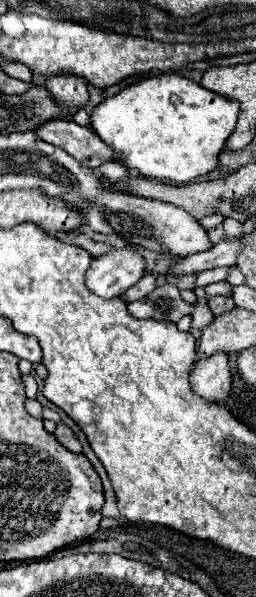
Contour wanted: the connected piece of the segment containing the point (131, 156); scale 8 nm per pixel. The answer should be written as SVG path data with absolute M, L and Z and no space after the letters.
M158 74L146 80L134 82L126 86L120 94L100 102L92 112L92 130L114 148L116 160L120 160L126 168L136 168L146 178L170 180L176 184L184 184L194 180L196 176L204 176L218 166L218 156L226 146L226 140L236 128L240 104L232 98L214 94L190 78L180 74Z

